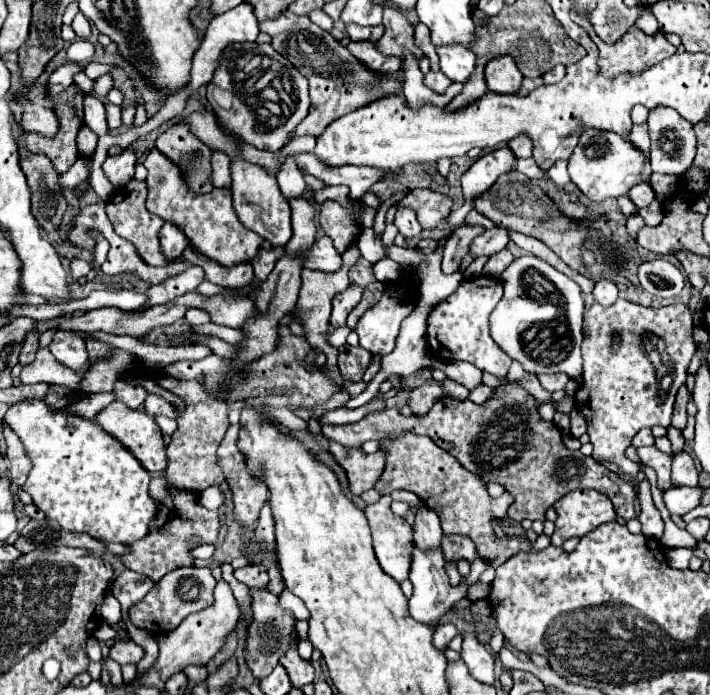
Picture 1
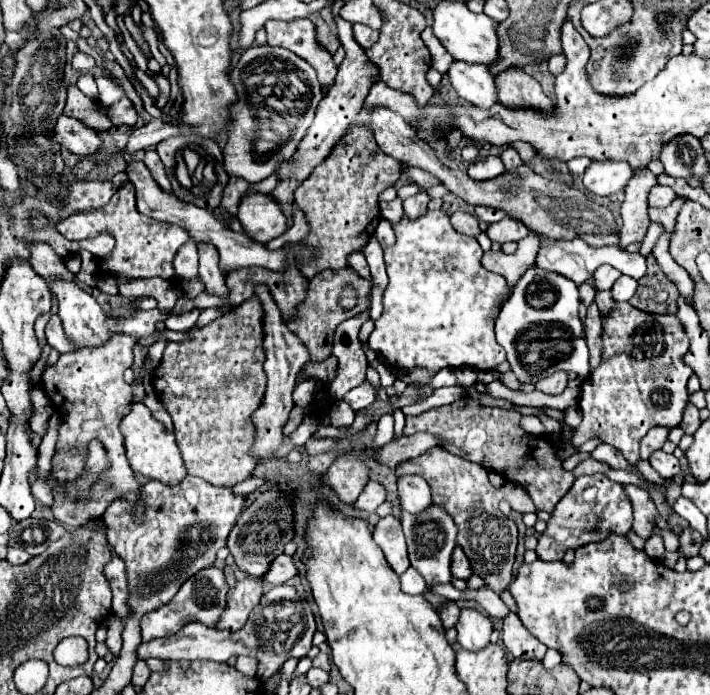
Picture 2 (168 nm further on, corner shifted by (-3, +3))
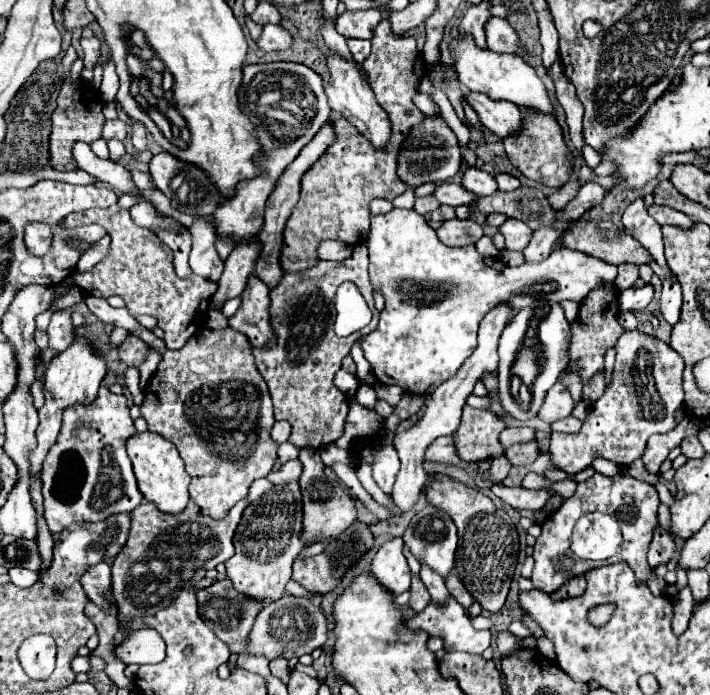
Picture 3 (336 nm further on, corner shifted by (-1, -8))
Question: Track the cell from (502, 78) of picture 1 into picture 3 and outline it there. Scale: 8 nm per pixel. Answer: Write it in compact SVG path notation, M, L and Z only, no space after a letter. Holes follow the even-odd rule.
M523 111L523 131L511 137L505 137L503 141L505 153L511 159L511 163L529 179L541 181L547 187L559 189L569 181L569 175L573 171L571 165L571 153L569 147L563 141L563 131L553 115Z

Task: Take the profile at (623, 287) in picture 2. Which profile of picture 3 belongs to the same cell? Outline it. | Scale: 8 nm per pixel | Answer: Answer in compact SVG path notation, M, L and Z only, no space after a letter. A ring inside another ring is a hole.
M645 283L639 289L625 289L619 293L621 311L639 311L645 309L653 299L653 285Z

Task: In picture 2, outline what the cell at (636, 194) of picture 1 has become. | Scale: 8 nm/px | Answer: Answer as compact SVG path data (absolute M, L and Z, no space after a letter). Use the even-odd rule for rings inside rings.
M655 184L651 188L651 192L649 192L649 206L663 208L663 206L669 206L675 198L677 198L677 194L671 188L661 186L661 184Z

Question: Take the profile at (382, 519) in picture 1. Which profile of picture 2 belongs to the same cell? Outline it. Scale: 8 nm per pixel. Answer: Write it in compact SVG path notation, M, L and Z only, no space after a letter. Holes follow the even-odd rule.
M383 516L373 528L373 538L383 550L387 562L397 574L403 574L409 568L405 536L401 530L401 520L395 516Z

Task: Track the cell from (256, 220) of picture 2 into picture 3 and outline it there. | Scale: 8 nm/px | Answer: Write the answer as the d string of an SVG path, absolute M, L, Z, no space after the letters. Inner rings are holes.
M247 241L247 243L237 245L231 251L229 259L225 261L225 269L223 269L221 279L219 279L219 287L211 297L211 303L215 307L223 307L223 303L227 299L233 299L233 297L243 293L247 279L255 267L259 249L261 249L259 241L251 241L251 243Z

